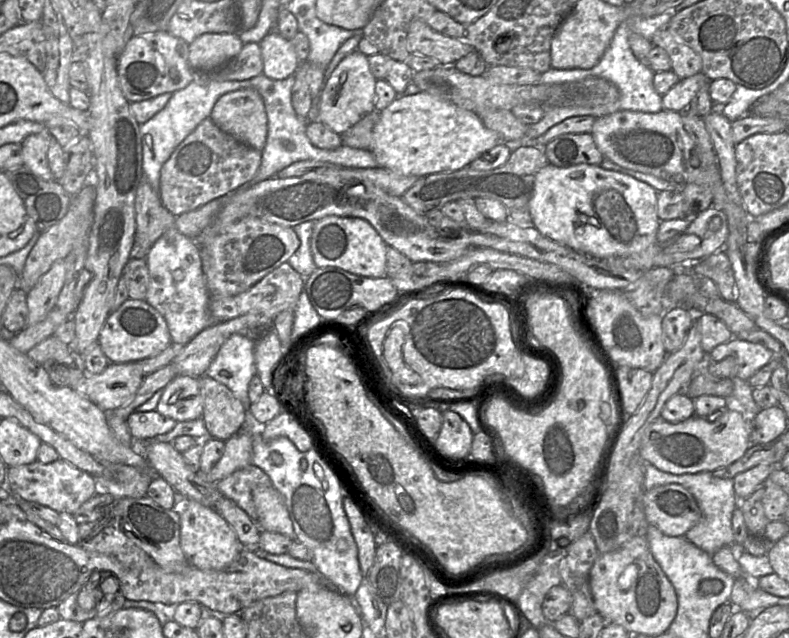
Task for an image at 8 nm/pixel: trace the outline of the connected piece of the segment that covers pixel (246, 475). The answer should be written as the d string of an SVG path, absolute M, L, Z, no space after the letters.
M250 464L215 485L222 496L235 502L256 522L257 513L252 499L252 490L257 486L272 486L272 482L262 469Z

